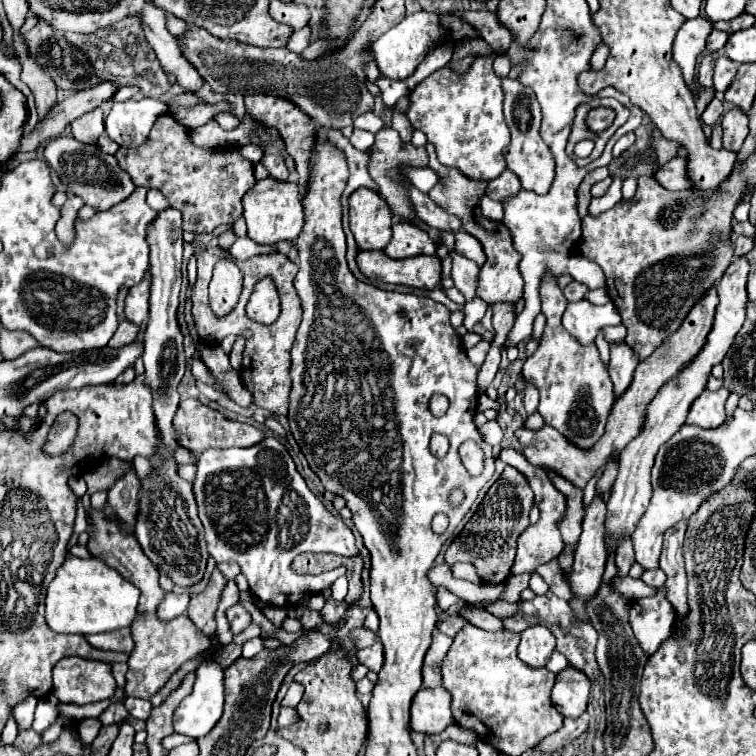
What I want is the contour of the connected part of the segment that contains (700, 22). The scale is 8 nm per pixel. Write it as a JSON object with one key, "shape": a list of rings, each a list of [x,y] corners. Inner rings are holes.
{"shape":[[[690,18],[682,24],[682,28],[676,34],[674,40],[674,60],[682,70],[682,76],[692,92],[698,92],[698,86],[694,84],[694,64],[696,58],[702,54],[702,48],[706,46],[706,38],[712,32],[712,22],[708,18]]]}

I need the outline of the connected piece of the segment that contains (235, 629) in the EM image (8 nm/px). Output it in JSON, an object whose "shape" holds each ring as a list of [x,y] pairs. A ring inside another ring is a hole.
{"shape":[[[236,604],[236,606],[228,608],[228,610],[226,610],[226,618],[228,618],[228,622],[230,622],[232,634],[240,634],[240,632],[246,630],[246,628],[250,626],[250,622],[252,622],[250,614],[244,610],[242,604]]]}

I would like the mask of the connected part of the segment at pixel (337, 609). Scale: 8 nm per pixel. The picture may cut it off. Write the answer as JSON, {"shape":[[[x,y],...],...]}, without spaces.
{"shape":[[[331,597],[327,599],[325,603],[326,604],[320,611],[320,614],[323,619],[326,619],[328,624],[337,623],[348,608],[348,604],[346,604],[346,602],[336,601]]]}

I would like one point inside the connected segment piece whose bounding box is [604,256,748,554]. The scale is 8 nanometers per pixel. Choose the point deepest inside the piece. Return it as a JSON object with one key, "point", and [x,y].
{"point":[630,495]}

